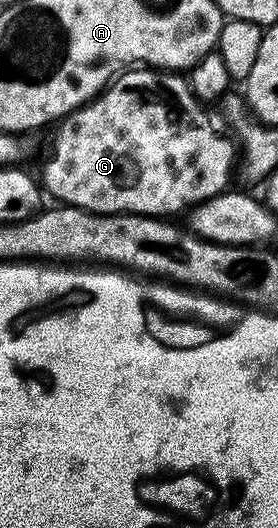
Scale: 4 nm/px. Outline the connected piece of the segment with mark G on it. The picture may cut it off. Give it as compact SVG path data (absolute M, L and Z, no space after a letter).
M144 67L144 75L148 75L148 85L126 85L126 87L118 87L117 81L113 80L111 84L109 84L108 88L104 90L104 94L106 94L106 99L102 101L102 103L94 103L89 101L87 105L82 106L80 109L75 109L73 113L68 114L67 117L63 118L59 122L58 128L60 130L56 133L56 138L52 141L52 154L48 157L48 162L44 165L44 181L42 177L42 185L46 190L47 196L48 193L55 199L57 202L66 204L66 205L77 205L80 209L88 209L91 213L140 213L144 217L158 217L161 219L172 219L175 218L175 213L180 213L185 209L185 211L191 210L193 207L200 204L201 201L208 201L212 197L216 197L217 194L223 192L229 185L227 185L230 179L230 171L235 168L236 165L236 145L235 142L229 137L226 138L224 134L226 134L223 130L220 130L219 122L215 119L215 116L207 109L209 109L205 104L202 104L195 95L192 93L191 84L187 80L184 81L179 72L176 71L165 71L163 69L154 69L151 67Z

